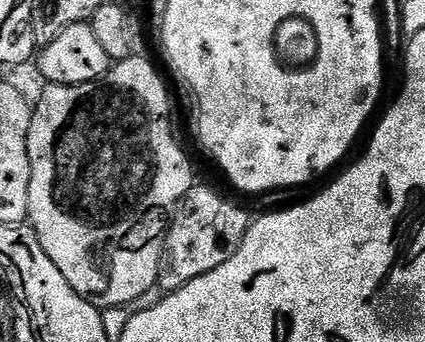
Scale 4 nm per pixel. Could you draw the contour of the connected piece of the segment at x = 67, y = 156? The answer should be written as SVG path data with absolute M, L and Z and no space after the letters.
M134 53L129 59L122 59L114 62L112 66L110 66L109 72L106 73L106 75L101 76L100 79L91 81L90 83L58 83L56 85L46 86L46 88L46 91L41 95L41 100L36 100L33 108L33 116L31 117L31 129L29 130L29 156L31 157L31 205L29 206L29 216L31 218L32 230L36 231L37 240L41 242L43 249L47 255L51 257L51 261L55 261L55 265L63 273L63 277L67 277L67 281L80 295L96 301L105 309L109 307L133 305L136 300L147 291L147 289L158 284L157 278L161 272L161 254L165 252L165 236L169 234L171 212L178 206L178 204L180 204L181 200L185 198L185 194L195 185L195 179L193 179L193 163L189 160L188 153L181 148L181 143L177 140L176 133L173 132L173 103L169 100L169 87L165 84L164 77L157 72L157 67L151 60L144 59L144 57L141 56L141 53Z

